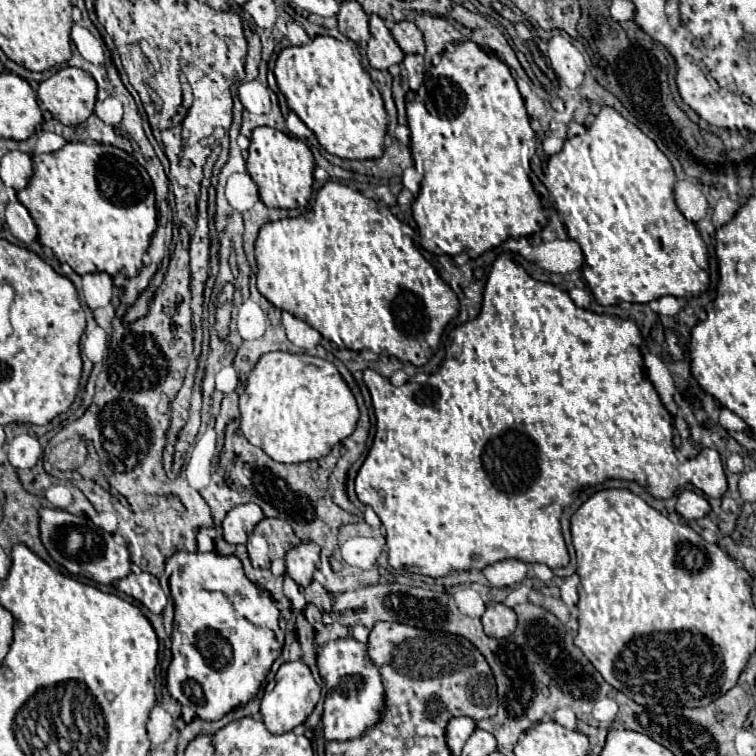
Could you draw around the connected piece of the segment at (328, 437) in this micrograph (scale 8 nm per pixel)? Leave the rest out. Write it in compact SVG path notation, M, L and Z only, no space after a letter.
M283 351L265 353L257 361L239 397L239 409L245 439L279 463L305 463L325 457L355 431L359 419L355 397L333 363Z

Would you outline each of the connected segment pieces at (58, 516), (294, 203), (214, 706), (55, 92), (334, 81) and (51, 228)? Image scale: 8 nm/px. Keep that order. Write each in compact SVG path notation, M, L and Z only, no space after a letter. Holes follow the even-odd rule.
M41 509L41 541L51 557L63 565L71 575L87 577L101 585L109 585L119 581L131 573L131 559L129 549L123 541L117 541L111 533L101 531L91 519L71 515L63 509Z
M271 127L253 129L247 155L247 171L251 179L257 183L261 201L267 207L281 209L305 207L313 193L313 169L315 169L313 153L301 139Z
M177 551L173 557L167 559L167 567L171 567L169 587L175 614L167 689L171 697L175 697L181 705L191 707L197 717L205 721L217 721L235 707L249 703L257 695L261 683L271 671L273 661L281 655L281 647L284 644L281 640L285 639L285 631L279 626L280 611L270 597L262 594L261 589L245 577L241 561L233 555L223 557L217 553ZM191 687L199 687L201 695L189 695Z
M65 67L53 77L41 81L37 101L63 125L77 127L93 113L97 101L97 83L87 71Z
M315 37L301 47L285 47L275 65L275 77L291 111L315 133L319 143L333 155L343 159L377 159L383 155L387 133L387 111L381 93L373 85L369 73L361 67L353 47L335 37Z
M67 143L55 153L33 155L35 175L27 187L17 193L39 229L39 243L49 247L61 263L67 263L75 273L105 271L109 275L135 277L143 267L141 257L149 247L151 235L157 227L155 193L147 171L125 151L111 145Z

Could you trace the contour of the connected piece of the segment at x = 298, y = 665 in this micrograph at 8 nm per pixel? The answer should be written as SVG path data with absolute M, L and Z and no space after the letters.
M303 661L283 663L275 675L275 687L271 691L264 691L261 699L261 715L263 715L265 727L273 735L283 735L287 731L293 731L297 725L305 723L305 719L311 715L311 711L319 701L319 693L321 689Z

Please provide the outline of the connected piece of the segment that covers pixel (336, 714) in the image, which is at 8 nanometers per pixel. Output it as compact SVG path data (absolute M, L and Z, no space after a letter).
M353 637L327 641L317 657L317 669L329 689L323 709L325 739L347 741L365 735L381 719L385 707L385 689L381 675L367 655L367 645L355 641Z

